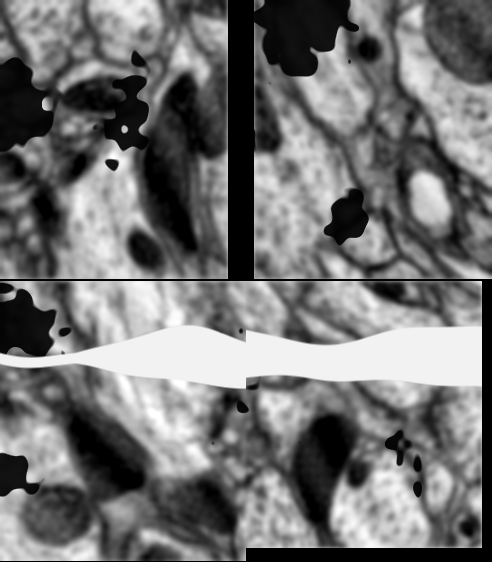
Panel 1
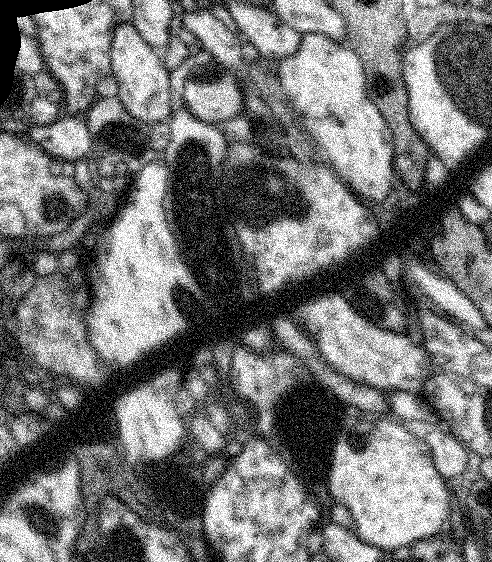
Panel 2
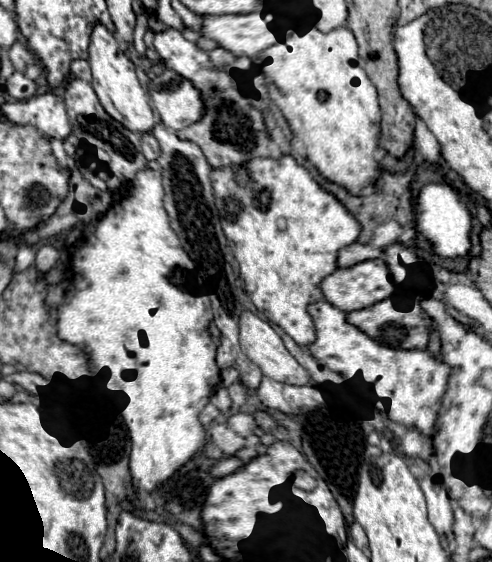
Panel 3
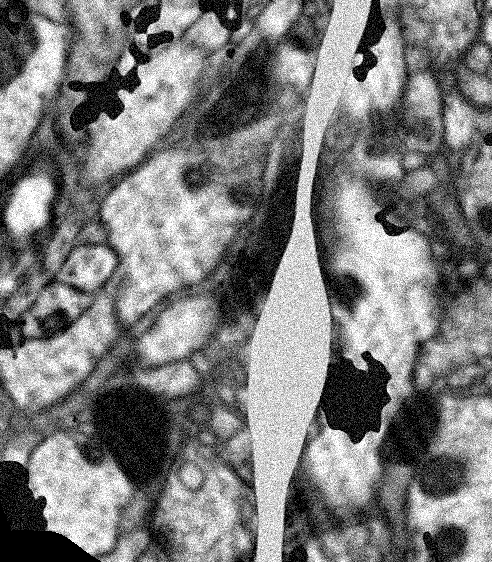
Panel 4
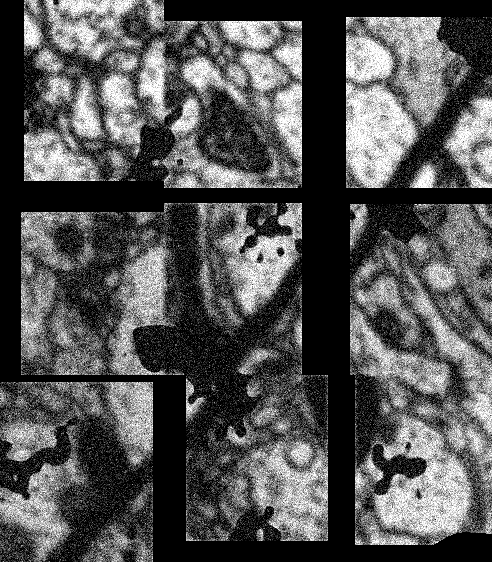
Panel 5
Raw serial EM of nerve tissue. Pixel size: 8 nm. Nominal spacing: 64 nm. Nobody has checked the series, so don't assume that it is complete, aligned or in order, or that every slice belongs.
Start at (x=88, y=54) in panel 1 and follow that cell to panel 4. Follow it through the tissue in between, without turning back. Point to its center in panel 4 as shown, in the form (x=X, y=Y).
(x=415, y=59)

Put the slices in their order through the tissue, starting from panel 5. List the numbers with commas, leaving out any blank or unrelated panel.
5, 4, 3, 2, 1

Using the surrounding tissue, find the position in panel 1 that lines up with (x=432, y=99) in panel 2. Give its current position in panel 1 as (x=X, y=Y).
(x=422, y=57)

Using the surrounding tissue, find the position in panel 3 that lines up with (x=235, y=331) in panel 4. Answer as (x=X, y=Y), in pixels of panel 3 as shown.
(x=230, y=338)

